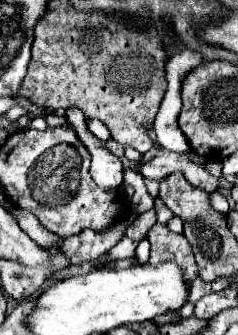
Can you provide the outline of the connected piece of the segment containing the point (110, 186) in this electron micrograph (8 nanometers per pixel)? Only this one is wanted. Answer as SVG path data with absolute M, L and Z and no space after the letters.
M70 107L66 109L66 119L70 121L70 125L76 129L76 135L82 139L82 143L86 145L86 149L92 155L92 165L90 165L90 175L96 181L96 185L104 191L114 191L116 187L120 187L122 183L122 161L118 157L114 157L106 147L104 141L100 141L98 137L94 137L84 121L84 115L80 109Z

